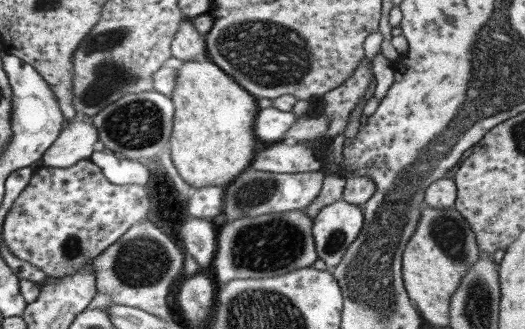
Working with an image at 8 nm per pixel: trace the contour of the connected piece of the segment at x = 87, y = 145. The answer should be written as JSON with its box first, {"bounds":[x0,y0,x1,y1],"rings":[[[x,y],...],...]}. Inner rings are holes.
{"bounds":[41,117,100,167],"rings":[[[78,117],[67,124],[41,160],[45,166],[73,167],[84,159],[90,159],[98,147],[100,133],[92,117]]]}

